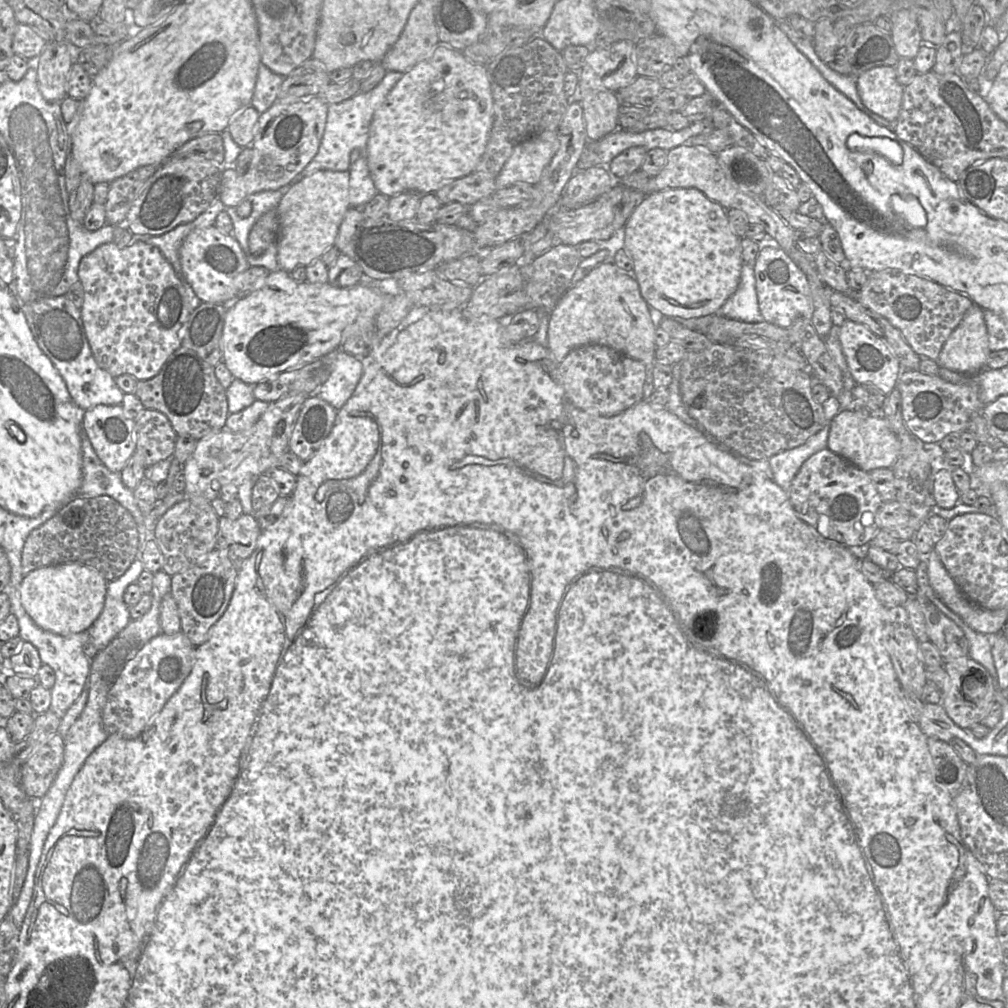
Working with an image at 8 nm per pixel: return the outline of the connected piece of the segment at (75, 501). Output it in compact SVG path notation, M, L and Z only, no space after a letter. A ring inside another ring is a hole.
M102 495L93 498L73 497L44 524L34 529L27 537L22 550L22 572L29 572L41 567L75 563L92 568L107 582L122 576L137 557L139 534L137 524L131 513L113 498Z

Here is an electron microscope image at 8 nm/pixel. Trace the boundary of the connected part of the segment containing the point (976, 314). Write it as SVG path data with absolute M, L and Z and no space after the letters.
M973 304L945 342L937 362L940 367L951 371L963 375L975 375L983 369L988 369L986 362L990 352L983 309Z

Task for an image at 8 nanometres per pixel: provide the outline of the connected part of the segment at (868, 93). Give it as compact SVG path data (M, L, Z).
M893 66L874 67L857 76L857 91L863 105L889 122L895 122L899 116L903 89Z

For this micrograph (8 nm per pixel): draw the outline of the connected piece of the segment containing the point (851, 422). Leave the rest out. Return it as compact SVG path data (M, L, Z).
M841 410L830 422L827 448L865 472L891 468L900 452L900 442L885 417L864 416L853 410Z

